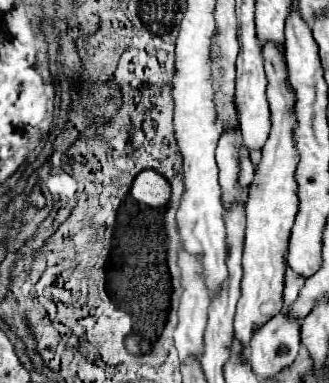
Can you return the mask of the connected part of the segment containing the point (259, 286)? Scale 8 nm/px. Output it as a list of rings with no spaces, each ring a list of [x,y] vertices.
[[[265,43],[263,47],[263,59],[265,59],[265,73],[267,73],[267,99],[271,105],[271,133],[263,147],[263,157],[257,165],[257,175],[251,185],[251,195],[247,203],[247,231],[245,231],[245,249],[243,249],[243,281],[241,281],[241,299],[237,303],[237,315],[235,315],[235,339],[243,345],[243,359],[249,359],[249,339],[253,337],[253,331],[257,327],[265,325],[273,315],[281,313],[281,295],[285,289],[285,255],[289,247],[289,231],[293,227],[295,215],[297,215],[297,179],[293,179],[293,171],[297,171],[297,147],[293,147],[293,127],[297,127],[297,117],[293,115],[293,89],[289,87],[289,71],[287,61],[283,55],[283,47],[277,47],[275,43]]]

